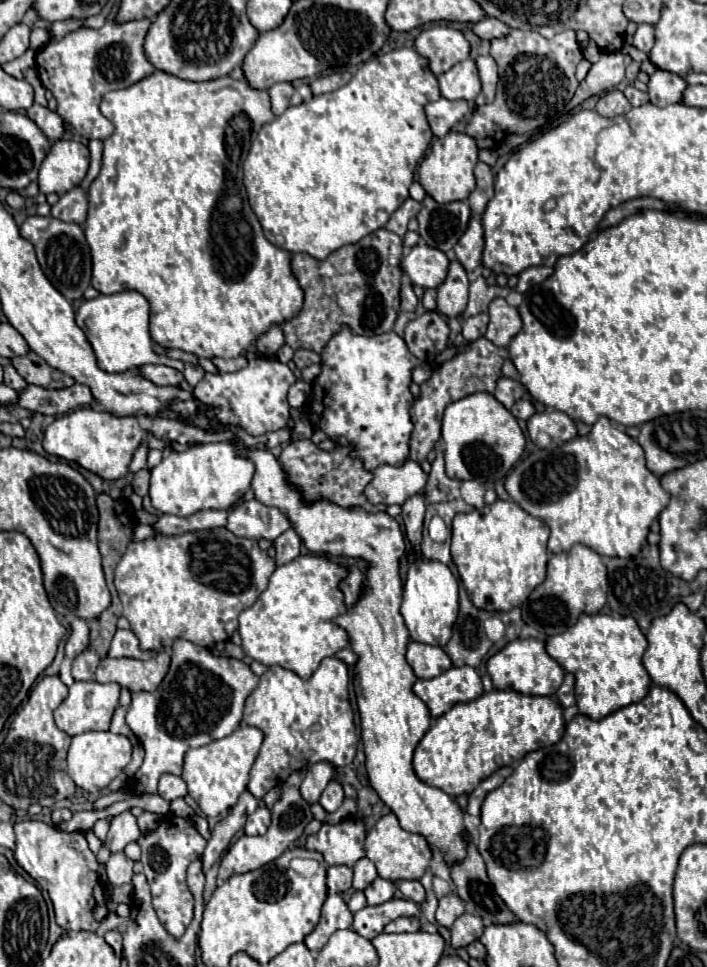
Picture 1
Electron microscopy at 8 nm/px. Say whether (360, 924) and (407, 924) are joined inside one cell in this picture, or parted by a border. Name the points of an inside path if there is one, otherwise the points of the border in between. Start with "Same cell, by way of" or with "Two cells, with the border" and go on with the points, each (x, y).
Two cells, with the border (382, 933), (382, 931), (385, 929), (385, 926), (387, 926), (389, 922), (392, 922), (397, 918), (421, 918)

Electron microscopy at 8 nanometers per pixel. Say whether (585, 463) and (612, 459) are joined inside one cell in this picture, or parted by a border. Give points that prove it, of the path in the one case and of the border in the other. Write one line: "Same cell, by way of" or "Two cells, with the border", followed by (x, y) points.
Same cell, by way of (580, 458), (587, 452), (594, 462)

